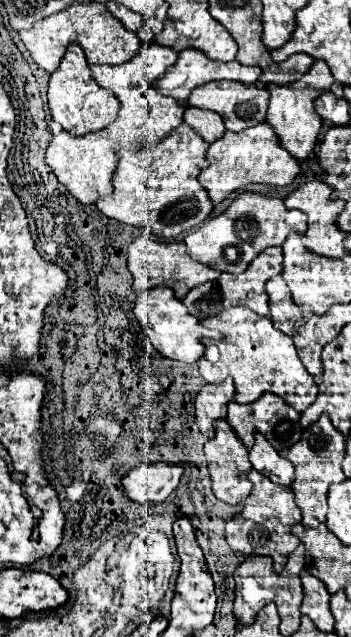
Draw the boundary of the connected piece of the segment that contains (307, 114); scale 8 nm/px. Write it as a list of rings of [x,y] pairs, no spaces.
[[[315,60],[307,74],[299,82],[293,82],[291,86],[267,86],[271,98],[269,98],[269,110],[267,110],[267,122],[275,128],[279,142],[285,150],[289,150],[295,158],[303,160],[313,150],[319,130],[323,126],[323,120],[319,114],[315,114],[313,100],[323,94],[323,90],[331,90],[335,84],[335,78],[331,78],[331,70],[327,70],[327,64],[323,60]]]

